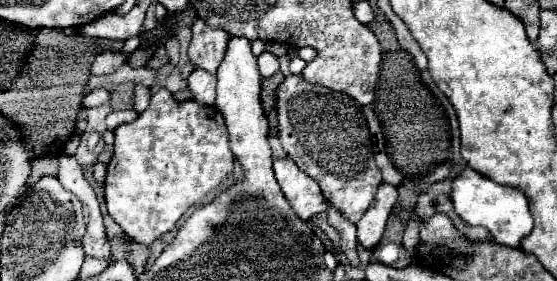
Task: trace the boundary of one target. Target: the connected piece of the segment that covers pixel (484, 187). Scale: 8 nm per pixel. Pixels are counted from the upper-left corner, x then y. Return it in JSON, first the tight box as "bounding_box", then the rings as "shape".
{"bounding_box":[452,168,534,248],"shape":[[[466,168],[458,178],[454,178],[452,194],[456,214],[470,226],[484,226],[492,240],[510,248],[520,248],[522,238],[526,238],[534,228],[534,218],[528,208],[528,198],[524,192],[512,186],[500,186],[492,182],[490,178],[474,172],[472,168]]]}

